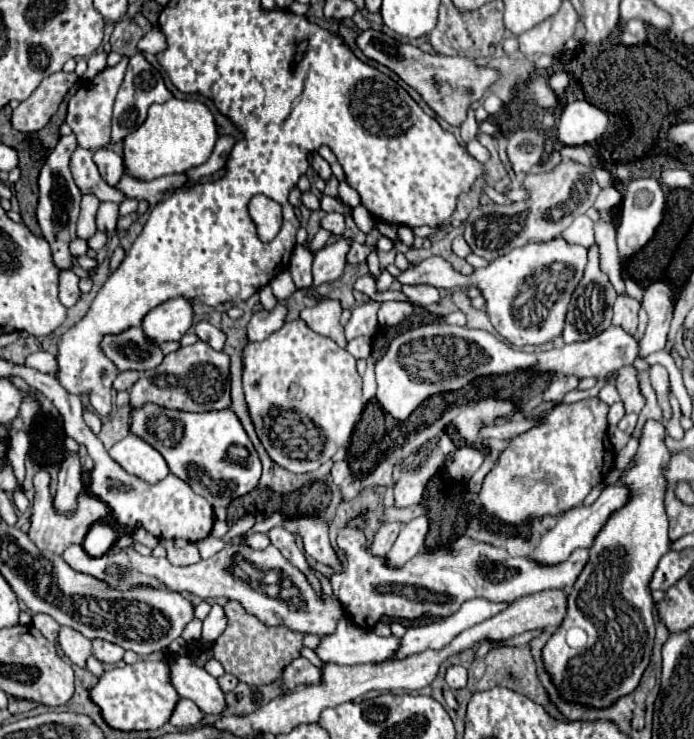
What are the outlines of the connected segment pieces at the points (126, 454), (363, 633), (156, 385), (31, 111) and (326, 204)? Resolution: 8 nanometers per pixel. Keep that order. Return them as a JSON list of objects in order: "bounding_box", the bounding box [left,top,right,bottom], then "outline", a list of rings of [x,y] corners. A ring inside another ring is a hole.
[{"bounding_box":[109,434,169,484],"outline":[[[129,434],[121,442],[117,442],[109,450],[109,456],[115,462],[119,462],[123,470],[149,484],[157,484],[169,474],[165,458],[151,444],[147,444],[143,438],[135,434]]]},{"bounding_box":[317,618,401,664],"outline":[[[341,618],[337,630],[329,636],[321,638],[321,646],[317,648],[319,658],[325,664],[365,664],[365,662],[383,662],[393,660],[395,652],[401,648],[401,638],[397,636],[377,636],[373,630],[365,630],[357,626],[351,618]]]},{"bounding_box":[129,342,231,412],"outline":[[[197,342],[193,346],[183,346],[165,356],[163,364],[143,372],[141,378],[129,388],[131,406],[141,408],[147,402],[169,410],[183,412],[211,412],[225,410],[231,406],[231,376],[229,376],[229,356],[225,352],[213,350],[207,342]]]},{"bounding_box":[11,72,79,134],"outline":[[[57,72],[45,78],[41,86],[13,110],[13,116],[11,116],[13,128],[25,134],[41,130],[57,112],[59,104],[63,102],[71,86],[77,84],[77,80],[79,76],[75,72],[71,74]]]},{"bounding_box":[321,196,351,216],"outline":[[[323,196],[323,198],[321,198],[321,208],[323,208],[325,212],[341,212],[341,214],[345,214],[345,216],[351,214],[351,206],[339,204],[339,202],[337,202],[335,198],[331,198],[331,196]]]}]

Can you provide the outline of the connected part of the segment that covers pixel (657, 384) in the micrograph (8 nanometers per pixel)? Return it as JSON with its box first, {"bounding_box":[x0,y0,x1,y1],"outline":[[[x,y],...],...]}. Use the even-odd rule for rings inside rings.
{"bounding_box":[649,364,671,420],"outline":[[[655,364],[651,366],[649,370],[649,378],[651,378],[651,384],[653,384],[653,390],[657,394],[657,402],[663,410],[663,418],[669,420],[671,418],[671,406],[669,406],[669,400],[667,400],[667,388],[669,388],[669,374],[667,370],[661,366],[661,364]]]}

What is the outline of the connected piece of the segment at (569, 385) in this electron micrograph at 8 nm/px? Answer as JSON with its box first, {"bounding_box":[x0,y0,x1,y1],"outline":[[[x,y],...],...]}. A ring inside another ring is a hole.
{"bounding_box":[543,376,579,402],"outline":[[[559,376],[555,378],[549,388],[543,392],[543,402],[559,402],[567,392],[575,390],[579,380],[575,376]]]}

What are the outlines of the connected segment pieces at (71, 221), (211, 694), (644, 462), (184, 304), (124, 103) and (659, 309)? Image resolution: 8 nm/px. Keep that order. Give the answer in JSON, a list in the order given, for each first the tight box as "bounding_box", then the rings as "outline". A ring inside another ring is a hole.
[{"bounding_box":[37,134,81,270],"outline":[[[75,134],[71,136],[61,136],[61,140],[57,142],[55,150],[49,154],[49,158],[45,160],[41,174],[39,174],[39,206],[37,206],[37,220],[39,226],[43,230],[45,240],[51,246],[51,254],[55,260],[55,266],[59,270],[69,270],[73,264],[73,256],[69,252],[69,242],[75,240],[75,222],[79,216],[79,202],[81,202],[81,190],[77,188],[77,184],[73,182],[71,170],[69,170],[69,160],[73,150],[77,148],[77,140]]]},{"bounding_box":[171,656,227,714],"outline":[[[187,656],[171,660],[171,680],[177,692],[183,698],[193,700],[205,714],[221,714],[227,708],[225,694],[219,688],[217,678],[193,664]]]},{"bounding_box":[541,422,669,708],"outline":[[[647,422],[641,434],[641,444],[635,454],[635,466],[625,470],[625,476],[621,484],[629,484],[633,488],[633,500],[617,516],[609,518],[609,524],[601,530],[601,536],[591,546],[591,558],[589,564],[583,568],[581,576],[577,578],[571,594],[567,596],[567,614],[563,622],[559,624],[557,632],[547,640],[547,644],[541,650],[543,666],[551,674],[551,682],[557,686],[561,700],[583,704],[585,708],[609,708],[613,706],[621,696],[631,694],[645,672],[645,668],[651,662],[653,654],[653,640],[655,640],[655,620],[653,609],[655,602],[651,598],[649,582],[653,578],[653,572],[661,560],[661,556],[669,550],[669,538],[667,538],[667,516],[665,516],[665,478],[663,468],[669,462],[669,450],[663,444],[667,430],[663,422]],[[571,628],[581,628],[587,634],[587,644],[583,648],[571,648],[565,640],[567,632]]]},{"bounding_box":[143,298,193,340],"outline":[[[173,298],[151,310],[143,320],[143,332],[149,340],[179,340],[193,326],[193,304],[187,298]]]},{"bounding_box":[111,54,173,142],"outline":[[[135,54],[131,56],[125,80],[119,88],[119,94],[115,98],[115,110],[113,110],[113,134],[111,134],[111,142],[123,142],[131,132],[135,132],[147,118],[147,110],[151,104],[155,102],[165,102],[173,98],[173,94],[167,90],[165,80],[159,76],[159,72],[143,58],[143,54]]]},{"bounding_box":[637,282,673,358],"outline":[[[657,282],[657,284],[651,284],[649,288],[645,288],[643,308],[649,314],[649,324],[647,324],[643,338],[637,340],[639,358],[665,350],[665,340],[667,340],[667,332],[669,332],[669,324],[671,324],[671,316],[673,316],[671,300],[673,300],[673,288],[669,288],[669,284]]]}]

